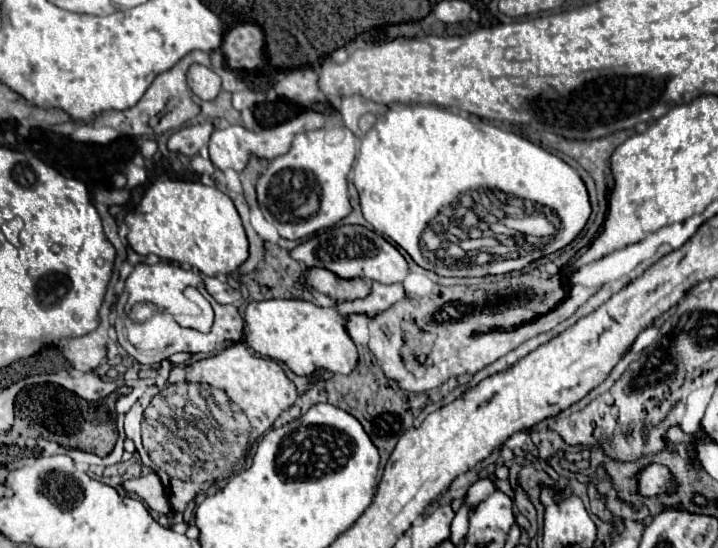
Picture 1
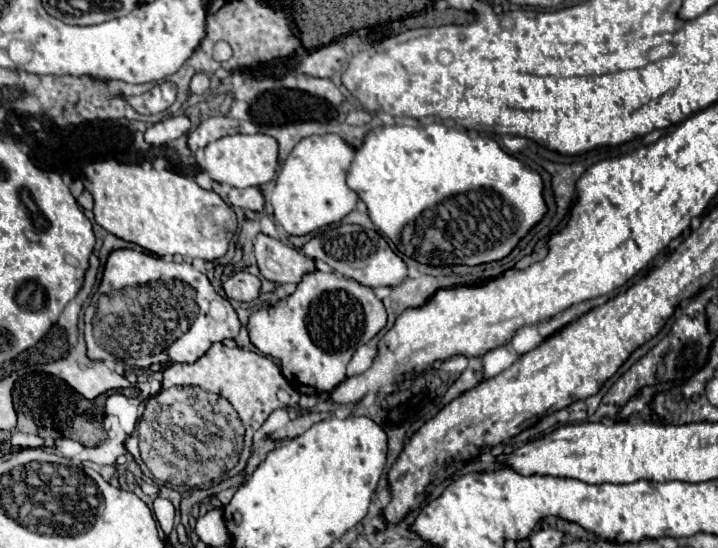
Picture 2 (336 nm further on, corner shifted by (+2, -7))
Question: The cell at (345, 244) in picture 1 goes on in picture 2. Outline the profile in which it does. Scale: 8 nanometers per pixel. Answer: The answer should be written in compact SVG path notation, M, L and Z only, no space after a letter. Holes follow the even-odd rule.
M338 224L322 230L316 234L310 242L304 244L304 254L308 258L320 258L324 260L330 268L340 272L346 278L352 278L364 286L398 286L406 274L408 268L404 260L388 246L388 242L376 232L376 230L366 230L358 224Z

